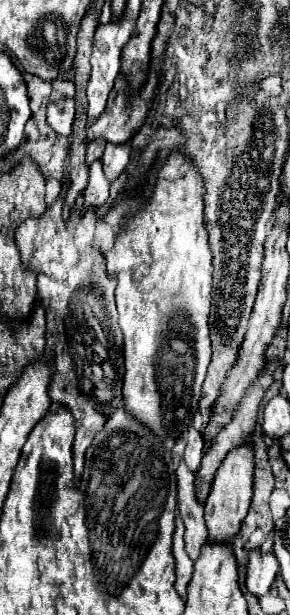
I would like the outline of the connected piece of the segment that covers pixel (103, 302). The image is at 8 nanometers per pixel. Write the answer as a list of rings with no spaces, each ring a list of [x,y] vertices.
[[[62,195],[44,211],[40,219],[32,217],[26,223],[20,223],[16,229],[18,249],[22,253],[24,265],[32,265],[38,271],[38,297],[46,309],[46,351],[54,353],[56,359],[56,375],[50,381],[50,397],[52,401],[66,405],[76,419],[76,439],[72,445],[74,451],[74,473],[80,477],[84,465],[84,453],[92,443],[94,435],[102,429],[112,411],[122,403],[122,383],[124,383],[124,335],[118,329],[118,311],[114,303],[116,277],[106,273],[104,255],[92,245],[94,241],[94,209],[84,209],[82,205],[74,205],[68,221],[62,215]]]

